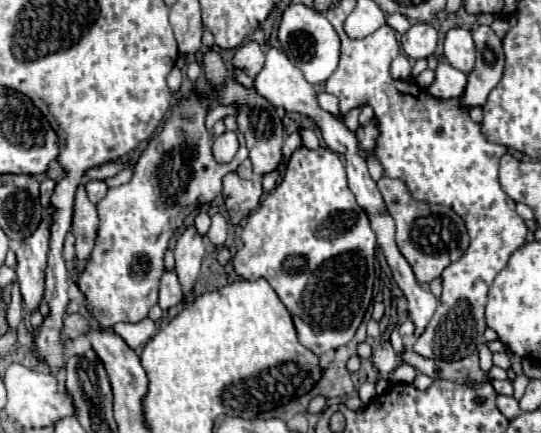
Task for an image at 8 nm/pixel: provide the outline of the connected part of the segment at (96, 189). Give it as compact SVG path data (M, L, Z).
M87 181L85 191L87 191L87 197L89 197L91 203L99 203L105 197L107 185L103 181Z

